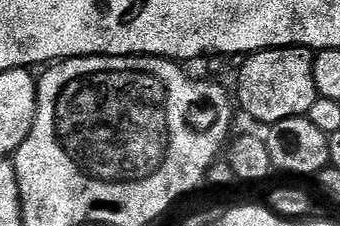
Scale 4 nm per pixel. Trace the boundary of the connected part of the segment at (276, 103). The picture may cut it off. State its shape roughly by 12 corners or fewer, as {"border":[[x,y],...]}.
{"border":[[312,52],[242,60],[239,99],[262,125],[306,116],[319,90]]}

